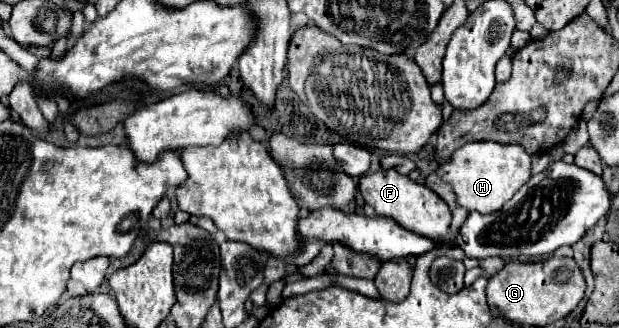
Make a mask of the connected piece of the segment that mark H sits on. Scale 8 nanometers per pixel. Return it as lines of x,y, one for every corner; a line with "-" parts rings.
469,141
457,149
449,161
443,161
437,175
447,181
455,195
457,205
469,213
495,213
499,211
523,183
531,177
531,157
519,145
503,145
495,141

